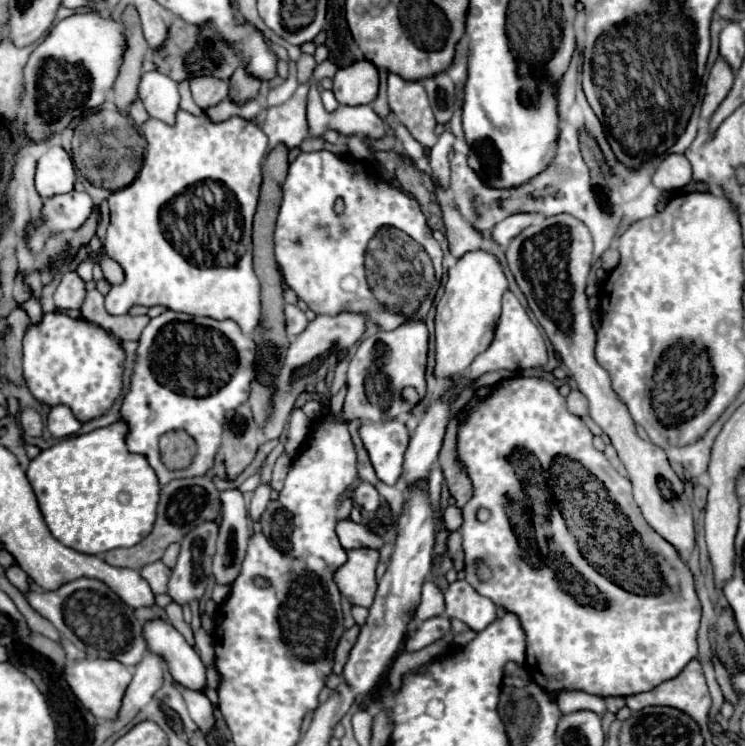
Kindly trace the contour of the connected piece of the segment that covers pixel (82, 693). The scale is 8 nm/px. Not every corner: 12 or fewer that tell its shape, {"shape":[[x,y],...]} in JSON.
{"shape":[[117,659],[69,663],[71,691],[97,719],[119,717],[133,671]]}

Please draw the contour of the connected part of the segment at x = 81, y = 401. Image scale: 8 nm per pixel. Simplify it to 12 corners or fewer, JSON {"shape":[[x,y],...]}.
{"shape":[[43,319],[23,339],[39,403],[81,423],[123,391],[121,341],[87,319]]}

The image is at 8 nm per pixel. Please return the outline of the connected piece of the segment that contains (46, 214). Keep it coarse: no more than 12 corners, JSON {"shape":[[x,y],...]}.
{"shape":[[85,191],[43,199],[43,225],[29,229],[29,249],[77,231],[93,211]]}

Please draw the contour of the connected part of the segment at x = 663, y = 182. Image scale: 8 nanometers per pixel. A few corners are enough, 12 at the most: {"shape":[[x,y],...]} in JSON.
{"shape":[[669,153],[653,173],[661,191],[681,189],[691,181],[685,155]]}

